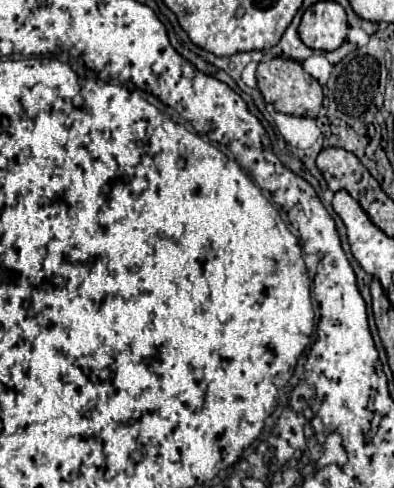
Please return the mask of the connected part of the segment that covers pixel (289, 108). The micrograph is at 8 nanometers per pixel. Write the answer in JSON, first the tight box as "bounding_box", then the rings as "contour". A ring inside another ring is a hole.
{"bounding_box":[258,59,322,117],"contour":[[[270,59],[270,61],[260,61],[258,71],[258,89],[264,97],[266,103],[272,103],[276,111],[294,115],[294,117],[318,117],[318,111],[322,109],[322,87],[320,83],[304,71],[304,67],[298,61],[284,61],[284,59]]]}

